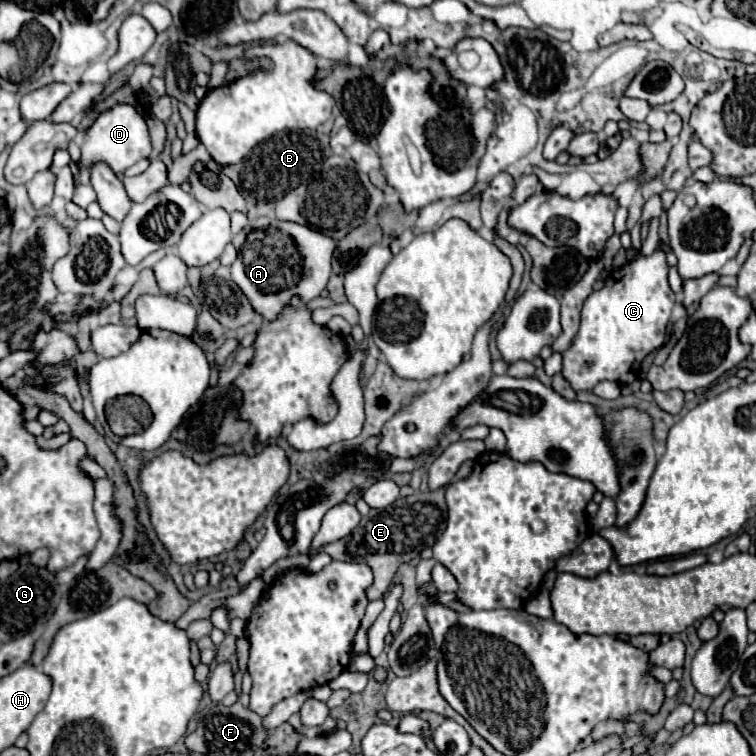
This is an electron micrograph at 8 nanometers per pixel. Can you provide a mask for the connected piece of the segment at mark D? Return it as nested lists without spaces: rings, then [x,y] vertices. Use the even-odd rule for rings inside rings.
[[[119,104],[103,112],[91,126],[89,140],[81,148],[81,164],[89,168],[95,162],[107,162],[113,168],[113,172],[123,172],[129,166],[133,166],[139,158],[145,158],[149,154],[151,154],[151,140],[145,120],[133,110],[133,106]]]

